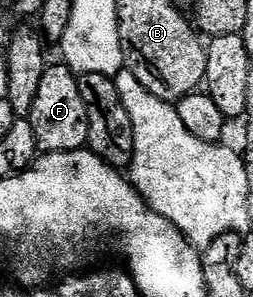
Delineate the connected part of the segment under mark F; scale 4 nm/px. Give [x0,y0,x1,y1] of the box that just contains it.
[28,63,87,154]

